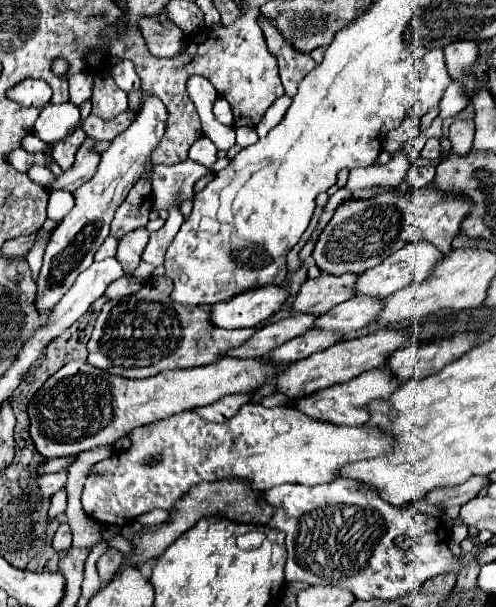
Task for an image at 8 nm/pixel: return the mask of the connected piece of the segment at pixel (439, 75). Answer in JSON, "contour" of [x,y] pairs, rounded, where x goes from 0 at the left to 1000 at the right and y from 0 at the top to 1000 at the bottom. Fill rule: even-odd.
{"contour":[[[893,82],[861,86],[845,102],[841,115],[849,129],[849,148],[845,148],[845,171],[829,185],[833,198],[849,198],[873,175],[881,175],[909,135],[909,125],[893,99]]]}

